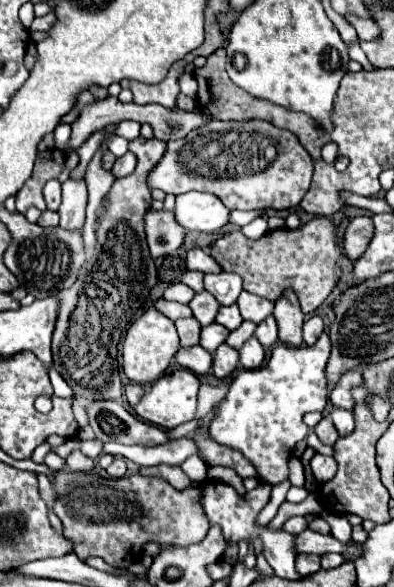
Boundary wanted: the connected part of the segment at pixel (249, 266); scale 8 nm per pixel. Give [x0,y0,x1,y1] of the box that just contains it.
[211,217,341,315]

